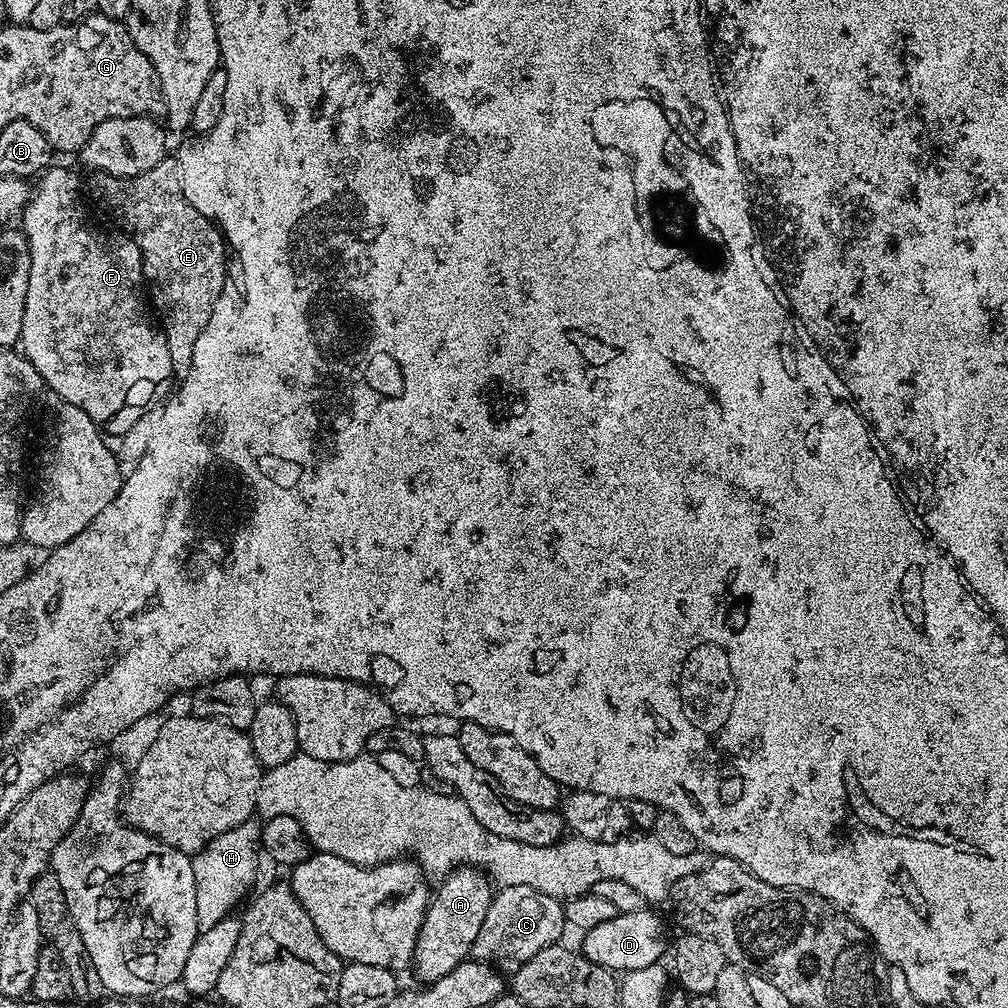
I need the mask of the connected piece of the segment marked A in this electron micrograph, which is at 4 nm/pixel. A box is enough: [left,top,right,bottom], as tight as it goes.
[411,866,494,982]

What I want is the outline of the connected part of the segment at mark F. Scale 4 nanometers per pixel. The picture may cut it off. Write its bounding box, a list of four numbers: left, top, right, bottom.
[19,167,173,438]

